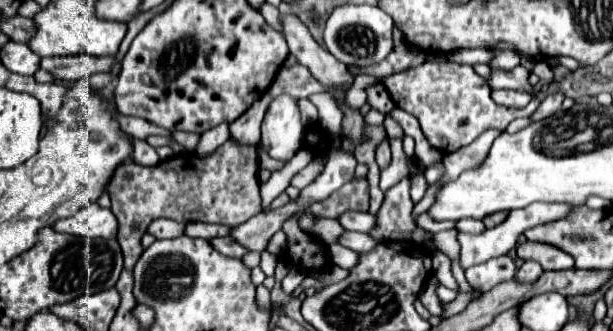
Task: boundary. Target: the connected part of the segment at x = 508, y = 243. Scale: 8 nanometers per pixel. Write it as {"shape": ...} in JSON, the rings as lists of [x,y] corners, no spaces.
{"shape":[[[535,202],[535,204],[527,206],[527,208],[511,210],[505,222],[501,222],[501,224],[495,226],[495,228],[483,230],[481,234],[457,232],[457,240],[459,240],[459,244],[461,244],[461,266],[463,266],[463,268],[469,268],[469,266],[475,266],[475,264],[479,264],[479,262],[487,262],[489,258],[507,254],[507,252],[517,244],[519,236],[521,236],[527,228],[561,220],[561,218],[569,216],[575,208],[577,208],[577,206],[571,206],[571,204],[543,204],[543,202]]]}

